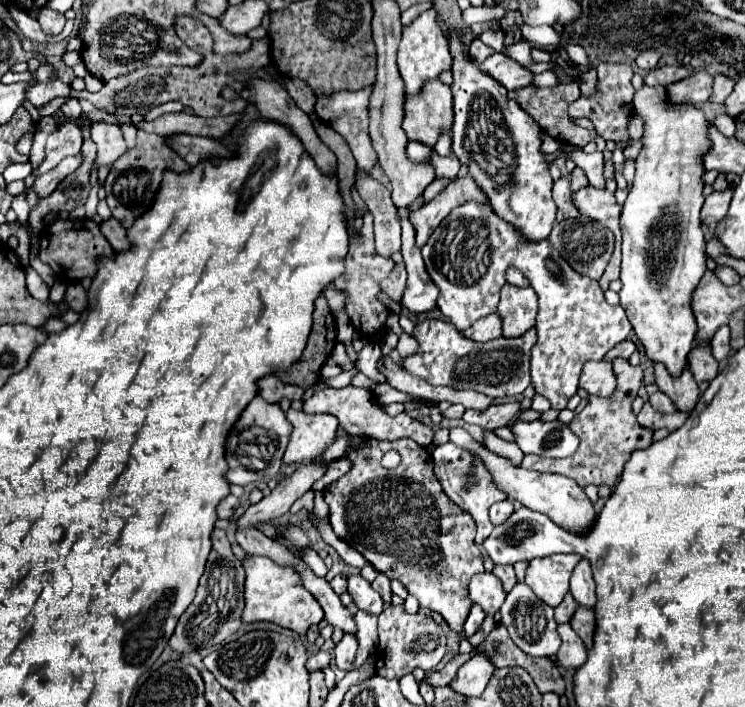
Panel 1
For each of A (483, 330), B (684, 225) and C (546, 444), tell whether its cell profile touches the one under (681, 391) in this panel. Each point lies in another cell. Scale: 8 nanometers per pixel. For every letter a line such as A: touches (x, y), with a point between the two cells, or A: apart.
A: apart
B: touches (667, 369)
C: apart

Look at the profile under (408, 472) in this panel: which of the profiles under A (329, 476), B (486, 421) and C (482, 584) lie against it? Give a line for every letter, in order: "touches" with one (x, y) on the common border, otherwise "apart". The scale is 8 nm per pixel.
A: touches (340, 475)
B: apart
C: touches (468, 585)

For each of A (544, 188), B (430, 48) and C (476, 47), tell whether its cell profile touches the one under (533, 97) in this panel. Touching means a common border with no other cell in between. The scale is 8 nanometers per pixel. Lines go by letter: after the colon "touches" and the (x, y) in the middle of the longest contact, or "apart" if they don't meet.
A: touches (525, 111)
B: apart
C: apart

